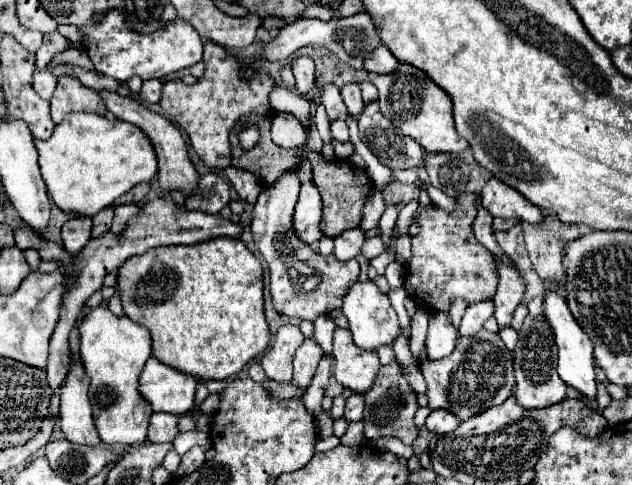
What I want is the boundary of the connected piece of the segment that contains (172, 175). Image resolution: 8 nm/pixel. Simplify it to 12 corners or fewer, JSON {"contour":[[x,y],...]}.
{"contour":[[102,91],[108,111],[152,141],[160,185],[194,191],[200,177],[178,127],[132,97]]}

